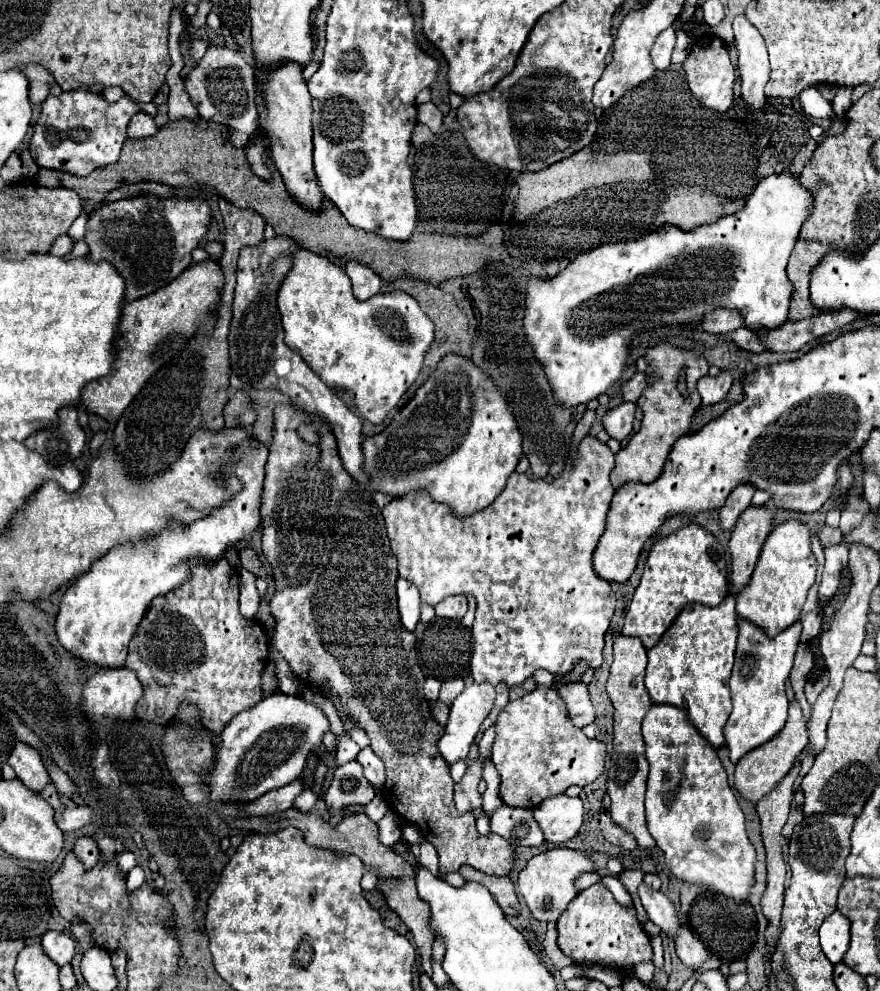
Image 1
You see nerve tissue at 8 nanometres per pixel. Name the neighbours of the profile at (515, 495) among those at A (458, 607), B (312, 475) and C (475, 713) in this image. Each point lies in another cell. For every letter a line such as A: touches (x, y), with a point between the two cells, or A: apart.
A: touches (448, 596)
B: touches (389, 543)
C: touches (484, 682)

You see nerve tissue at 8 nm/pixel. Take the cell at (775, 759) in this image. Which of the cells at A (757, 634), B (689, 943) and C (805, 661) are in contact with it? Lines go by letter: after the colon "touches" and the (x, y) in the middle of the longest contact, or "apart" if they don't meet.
A: touches (769, 739)
B: apart
C: touches (801, 709)

